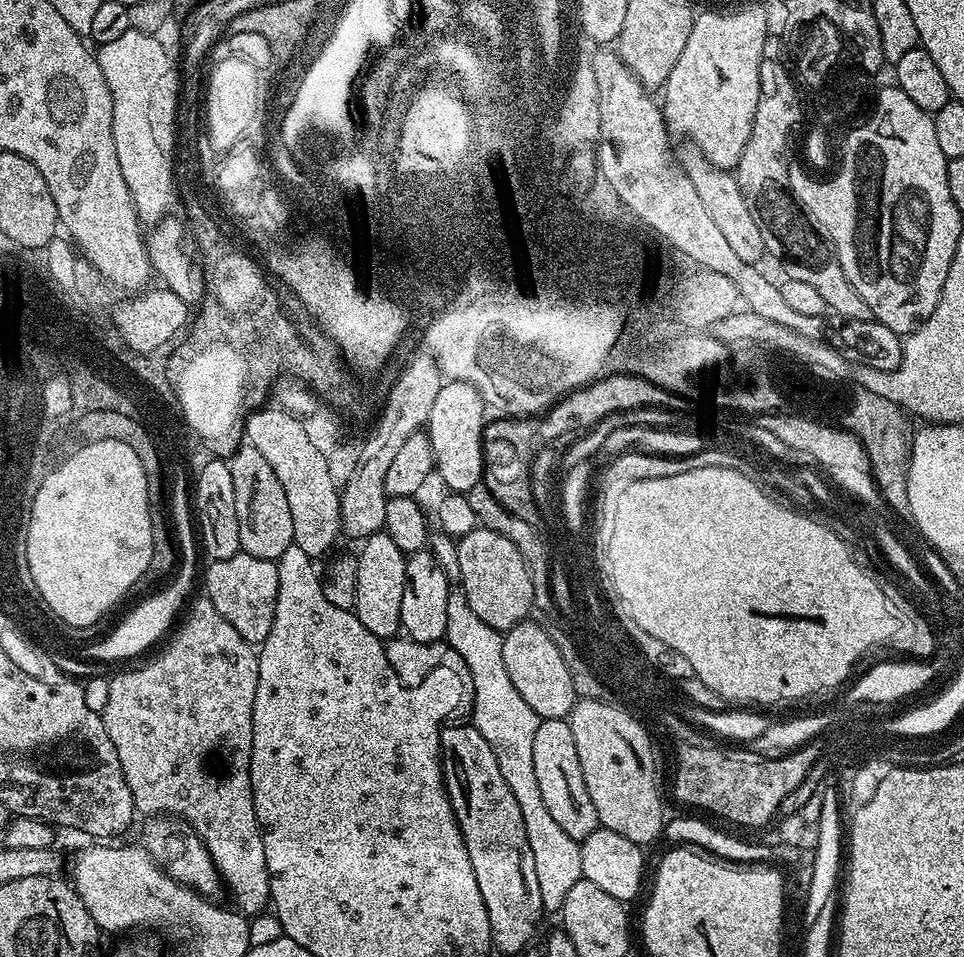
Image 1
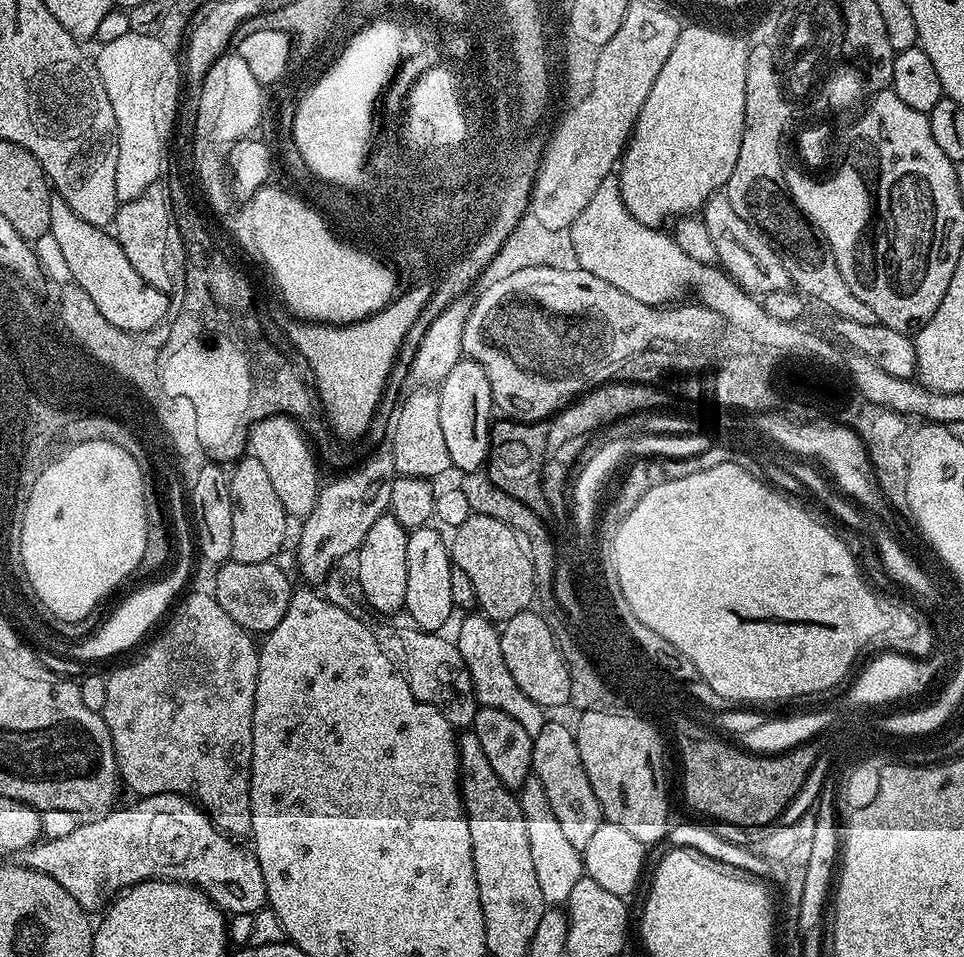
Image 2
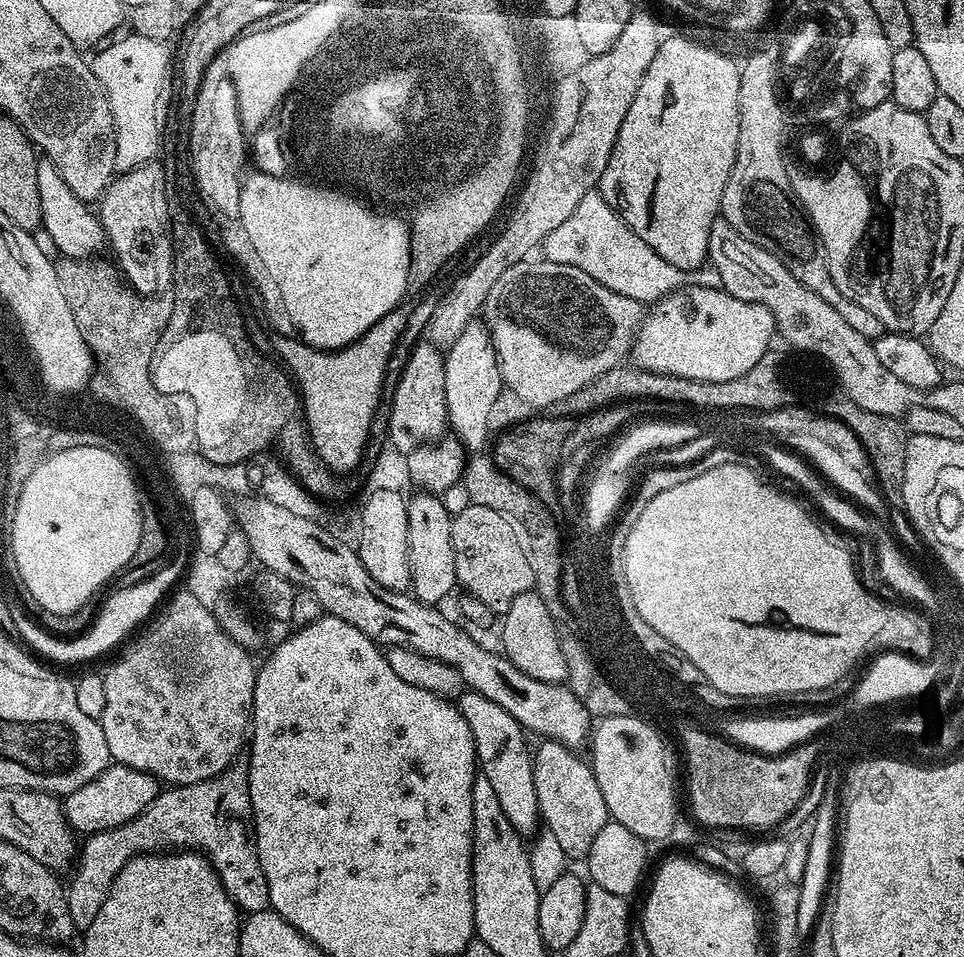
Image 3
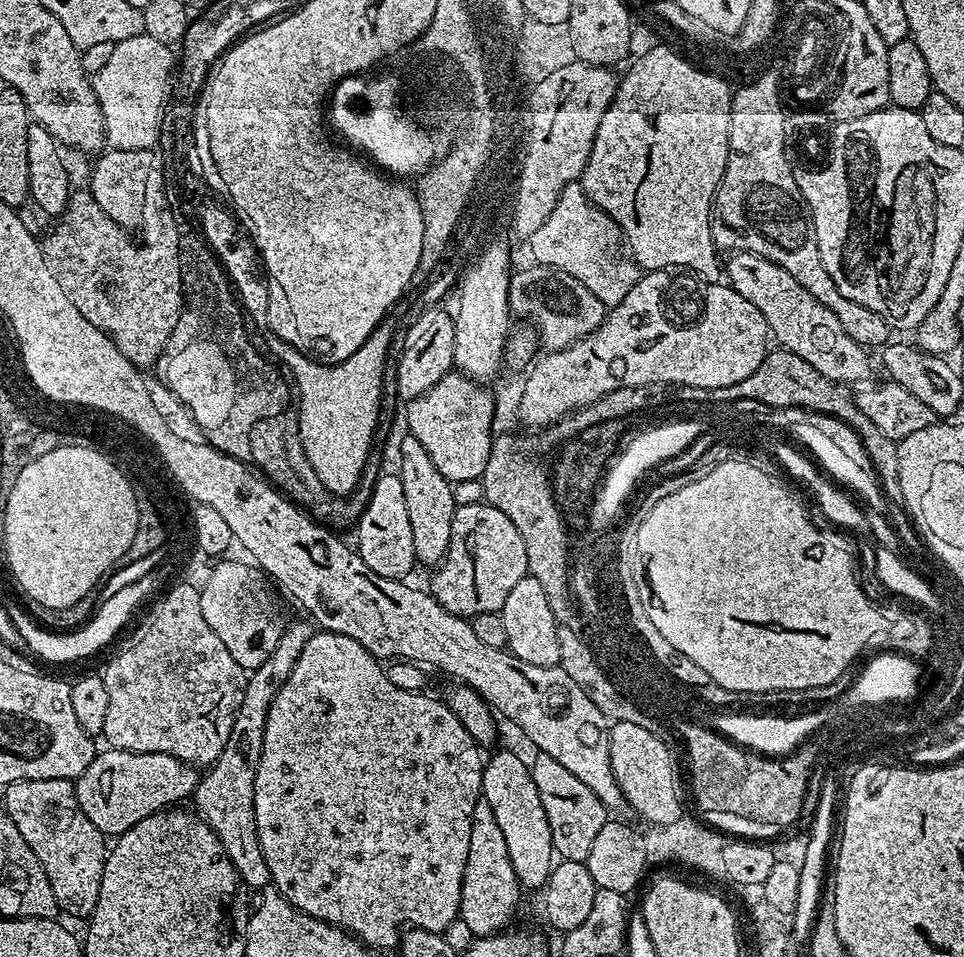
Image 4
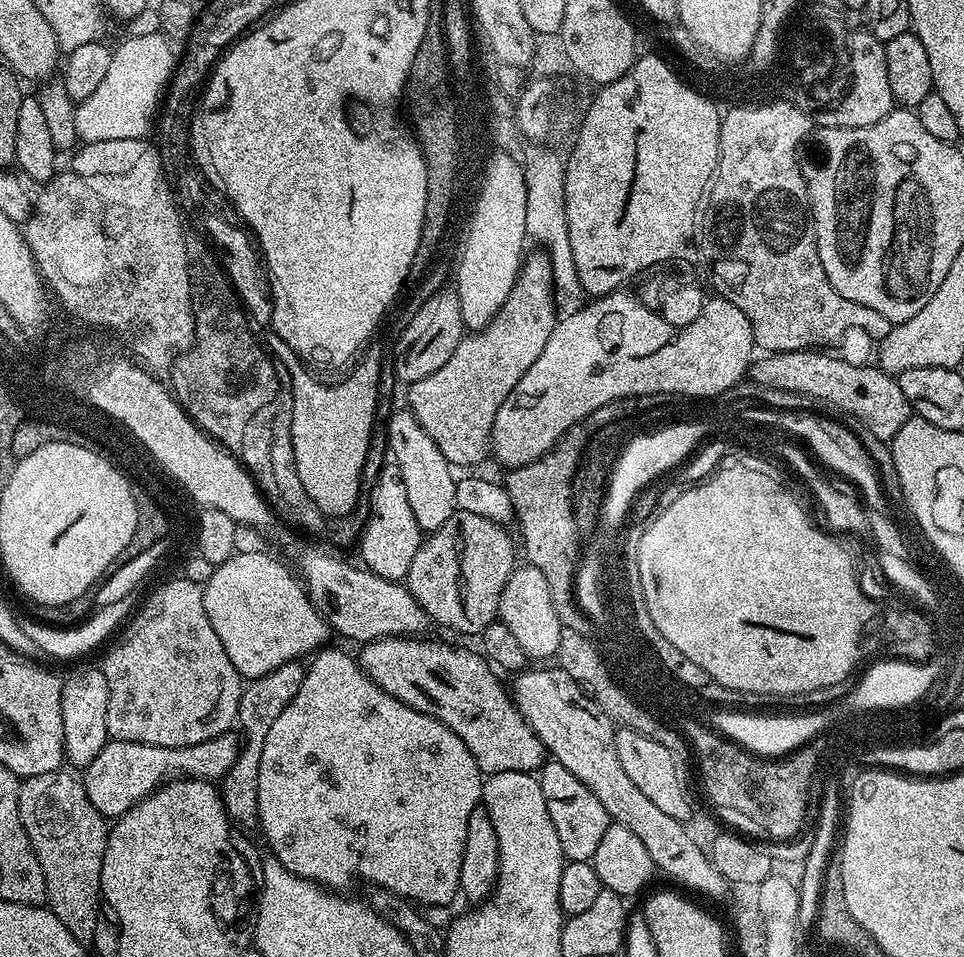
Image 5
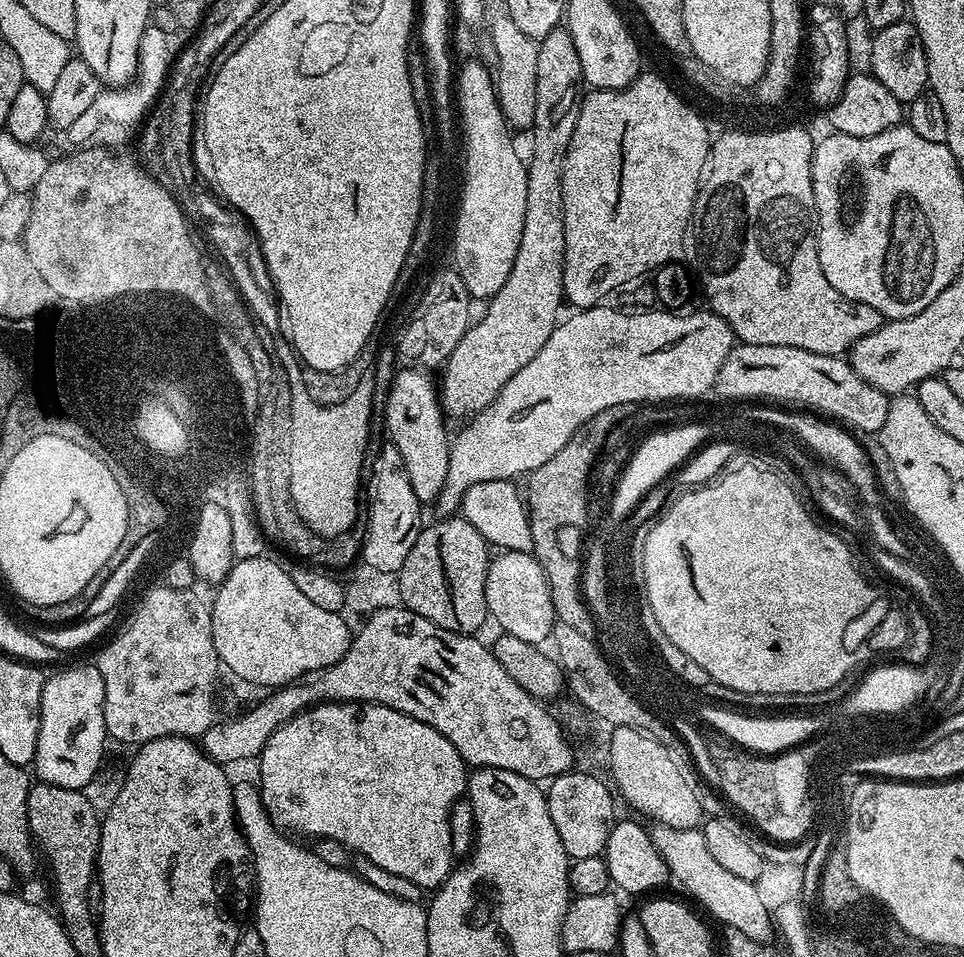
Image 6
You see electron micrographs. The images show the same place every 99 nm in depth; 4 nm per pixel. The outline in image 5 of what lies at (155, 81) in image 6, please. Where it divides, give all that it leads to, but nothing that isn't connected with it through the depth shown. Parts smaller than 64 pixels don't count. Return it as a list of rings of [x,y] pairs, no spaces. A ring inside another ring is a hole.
[[[156,30],[146,33],[145,36],[132,36],[120,49],[117,47],[112,53],[112,61],[106,78],[99,83],[98,90],[95,90],[90,98],[86,98],[75,105],[74,126],[77,137],[84,144],[115,142],[116,136],[122,136],[122,126],[126,126],[128,132],[132,132],[132,134],[140,132],[140,128],[150,126],[149,113],[152,112],[152,105],[156,104],[156,92],[159,91],[159,83],[164,83],[164,78],[168,74],[173,51],[173,45],[169,44],[163,35]]]

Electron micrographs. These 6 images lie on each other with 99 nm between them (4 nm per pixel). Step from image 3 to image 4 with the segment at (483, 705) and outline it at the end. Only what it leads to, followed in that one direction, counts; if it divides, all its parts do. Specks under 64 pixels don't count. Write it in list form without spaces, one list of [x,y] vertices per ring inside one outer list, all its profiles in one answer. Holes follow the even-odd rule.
[[[496,752],[487,757],[482,778],[482,799],[494,810],[494,818],[506,837],[506,850],[510,850],[510,862],[514,862],[514,872],[518,874],[521,885],[525,889],[543,889],[548,882],[548,876],[554,867],[554,849],[550,822],[546,822],[546,810],[542,810],[542,798],[538,798],[538,786],[534,786],[532,770],[527,759],[515,756],[512,752]]]

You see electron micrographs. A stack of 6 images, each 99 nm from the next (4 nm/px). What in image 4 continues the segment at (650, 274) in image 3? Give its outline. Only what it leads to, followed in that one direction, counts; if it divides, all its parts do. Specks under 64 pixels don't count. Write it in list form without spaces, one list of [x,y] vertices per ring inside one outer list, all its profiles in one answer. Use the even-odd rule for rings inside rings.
[[[576,186],[560,195],[550,217],[528,238],[530,254],[539,267],[552,269],[582,283],[605,309],[622,302],[641,277],[639,265],[624,253],[622,233],[604,211],[594,207],[588,196]]]

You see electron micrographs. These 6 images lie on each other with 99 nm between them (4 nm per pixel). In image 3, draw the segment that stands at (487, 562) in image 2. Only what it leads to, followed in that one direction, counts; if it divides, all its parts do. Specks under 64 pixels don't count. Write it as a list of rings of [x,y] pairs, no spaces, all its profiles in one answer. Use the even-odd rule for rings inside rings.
[[[470,503],[468,508],[452,517],[452,541],[457,581],[465,584],[471,595],[482,598],[492,613],[507,612],[518,594],[533,591],[534,574],[505,513]]]

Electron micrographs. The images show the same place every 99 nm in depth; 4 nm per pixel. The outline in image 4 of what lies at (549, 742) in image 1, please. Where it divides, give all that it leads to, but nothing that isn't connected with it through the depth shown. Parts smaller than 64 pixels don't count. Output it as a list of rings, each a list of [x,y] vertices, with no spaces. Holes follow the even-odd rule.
[[[536,752],[530,760],[534,786],[538,786],[538,798],[542,798],[542,810],[546,810],[546,822],[550,822],[552,847],[560,860],[587,861],[590,846],[594,846],[594,837],[598,830],[610,819],[610,813],[604,803],[585,786],[575,774],[570,774],[562,762],[550,758],[550,754]]]

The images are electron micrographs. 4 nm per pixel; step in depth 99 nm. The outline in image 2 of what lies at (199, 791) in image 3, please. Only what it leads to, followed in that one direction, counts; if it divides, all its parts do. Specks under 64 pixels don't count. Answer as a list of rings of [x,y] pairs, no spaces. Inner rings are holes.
[[[178,794],[141,796],[135,802],[137,804],[129,808],[113,807],[95,818],[88,818],[92,820],[85,824],[84,821],[77,823],[66,838],[41,839],[20,851],[19,863],[54,878],[54,882],[58,882],[58,886],[62,886],[62,890],[66,890],[66,894],[89,914],[99,913],[105,907],[107,892],[119,893],[142,880],[176,880],[180,884],[192,884],[202,889],[221,912],[232,916],[255,916],[265,911],[268,903],[266,878],[262,878],[262,866],[258,866],[255,852],[245,845],[244,849],[240,845],[243,843],[219,831],[201,805]]]

